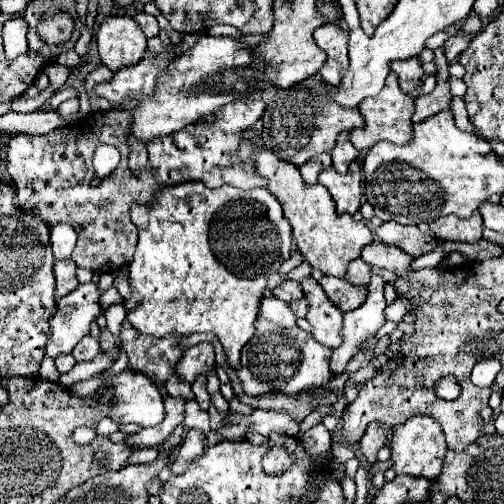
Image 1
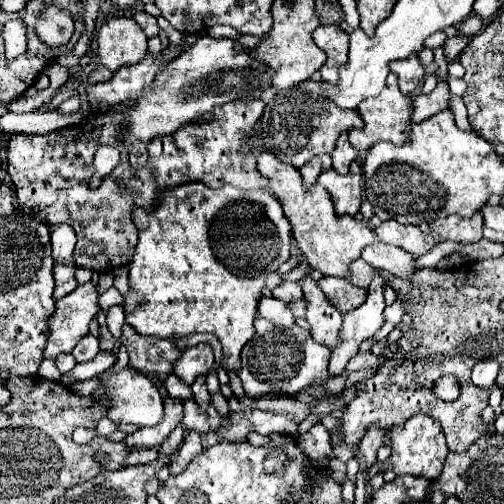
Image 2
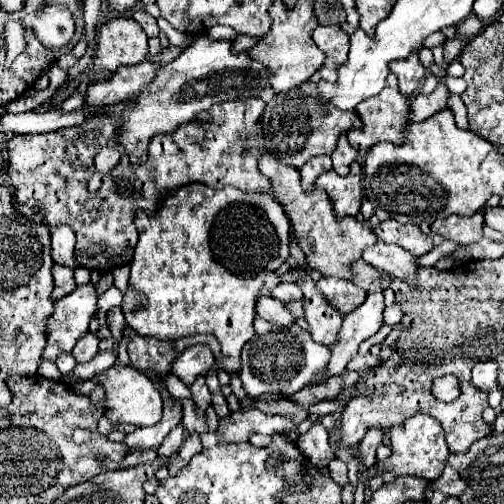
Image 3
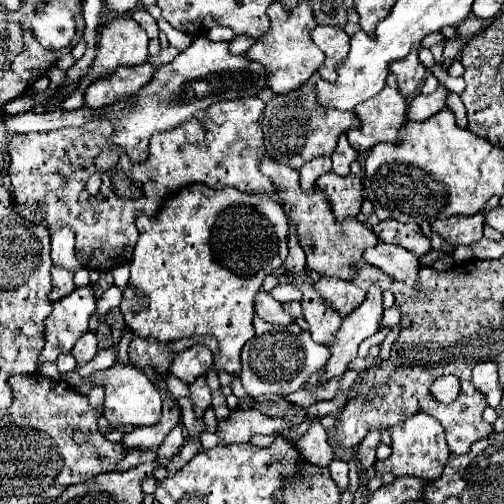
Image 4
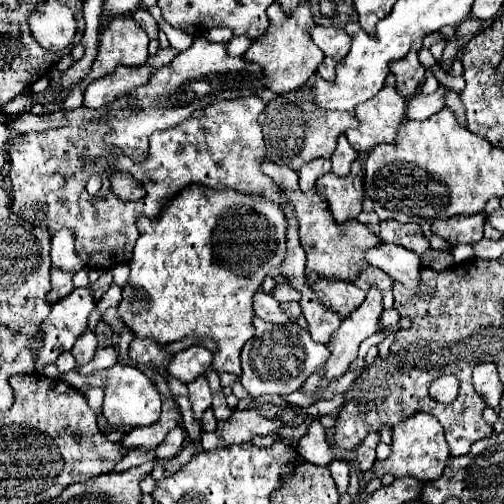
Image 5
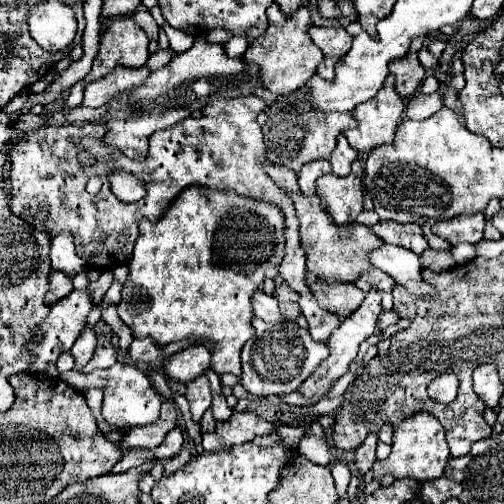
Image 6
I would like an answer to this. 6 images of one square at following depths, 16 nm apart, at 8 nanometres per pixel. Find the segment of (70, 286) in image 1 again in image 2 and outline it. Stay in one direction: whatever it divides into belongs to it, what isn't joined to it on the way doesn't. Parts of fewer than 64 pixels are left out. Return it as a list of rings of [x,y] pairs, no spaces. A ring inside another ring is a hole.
[[[54,264],[54,268],[52,268],[54,282],[56,282],[56,288],[54,288],[54,294],[52,294],[54,300],[70,294],[78,286],[76,284],[76,278],[74,278],[74,270],[76,268],[66,266],[66,264]]]

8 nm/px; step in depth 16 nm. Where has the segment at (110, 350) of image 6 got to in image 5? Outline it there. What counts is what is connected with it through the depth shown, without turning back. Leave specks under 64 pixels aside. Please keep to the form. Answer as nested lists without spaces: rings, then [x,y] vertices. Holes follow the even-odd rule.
[[[106,346],[106,348],[98,348],[96,350],[96,356],[80,368],[80,374],[92,374],[94,370],[102,370],[102,368],[110,368],[118,362],[118,354],[112,346]]]

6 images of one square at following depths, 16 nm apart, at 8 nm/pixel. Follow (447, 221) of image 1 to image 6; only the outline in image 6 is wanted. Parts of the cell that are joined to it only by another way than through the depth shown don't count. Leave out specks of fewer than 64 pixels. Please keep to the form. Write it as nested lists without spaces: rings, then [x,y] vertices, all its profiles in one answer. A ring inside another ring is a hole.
[[[474,212],[474,214],[460,214],[452,220],[444,220],[444,222],[436,222],[432,226],[432,232],[440,238],[444,238],[446,242],[460,244],[460,242],[470,242],[476,244],[484,238],[484,214],[482,212]]]

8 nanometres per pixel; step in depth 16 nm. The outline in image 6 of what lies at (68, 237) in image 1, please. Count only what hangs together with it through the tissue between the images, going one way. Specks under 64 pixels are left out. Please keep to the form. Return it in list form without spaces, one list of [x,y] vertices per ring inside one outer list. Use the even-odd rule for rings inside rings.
[[[52,236],[52,246],[50,246],[50,268],[64,272],[68,276],[76,276],[86,270],[86,262],[76,254],[74,244],[68,236]]]

